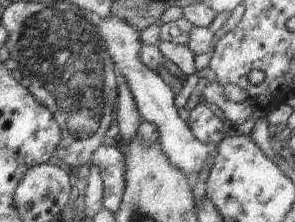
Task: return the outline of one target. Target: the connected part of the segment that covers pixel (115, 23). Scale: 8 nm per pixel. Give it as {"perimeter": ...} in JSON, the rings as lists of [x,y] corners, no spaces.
{"perimeter":[[[109,16],[109,18],[92,17],[92,21],[99,32],[99,36],[103,38],[108,47],[109,56],[113,60],[115,69],[119,77],[123,77],[133,99],[136,102],[137,111],[143,117],[143,120],[151,122],[157,126],[159,130],[159,146],[165,152],[165,156],[169,158],[169,162],[173,166],[177,166],[190,183],[197,181],[197,176],[203,166],[207,164],[207,160],[211,158],[211,154],[215,152],[216,144],[203,144],[199,142],[187,123],[179,117],[177,107],[175,107],[175,95],[171,87],[167,85],[158,72],[147,68],[141,60],[139,60],[139,50],[141,50],[142,41],[140,40],[141,32],[135,30],[133,26],[119,17]]]}

